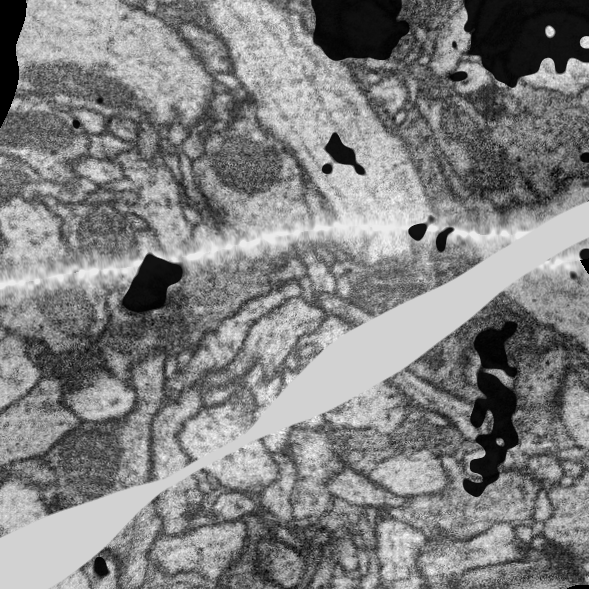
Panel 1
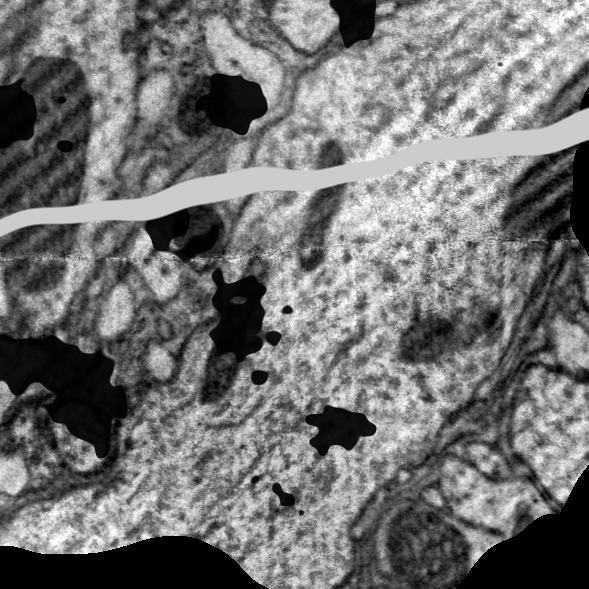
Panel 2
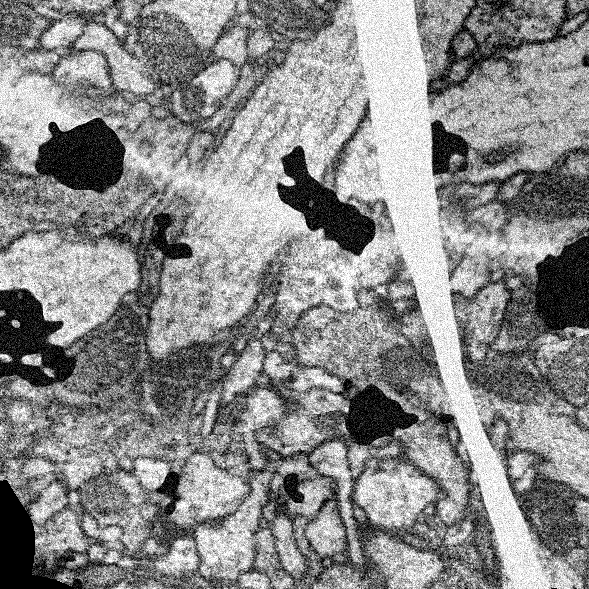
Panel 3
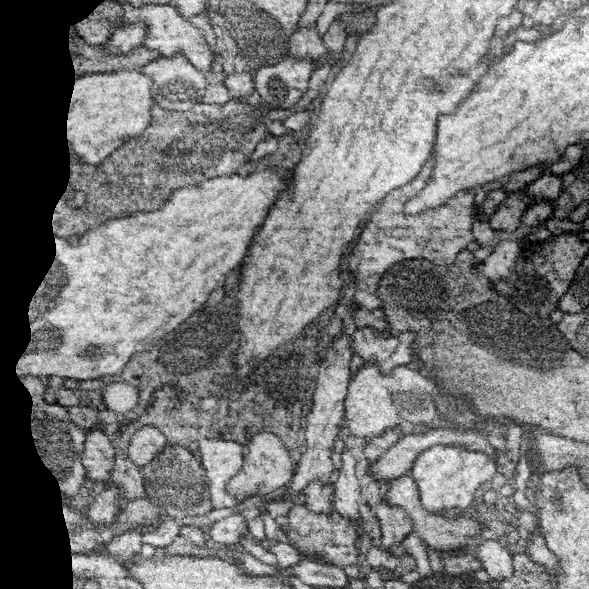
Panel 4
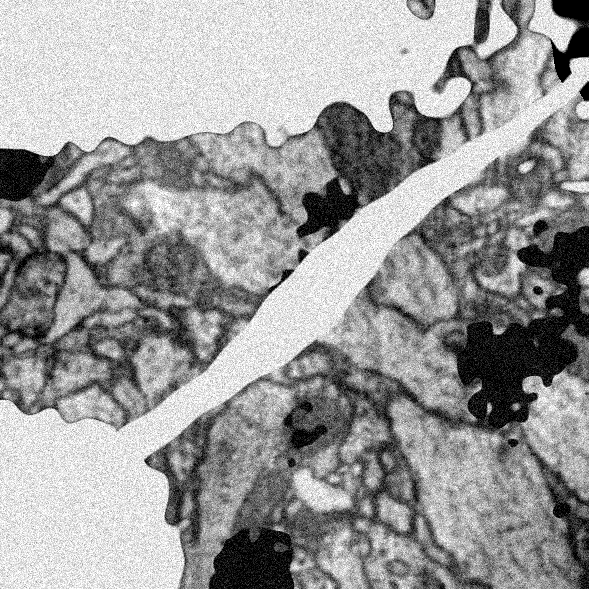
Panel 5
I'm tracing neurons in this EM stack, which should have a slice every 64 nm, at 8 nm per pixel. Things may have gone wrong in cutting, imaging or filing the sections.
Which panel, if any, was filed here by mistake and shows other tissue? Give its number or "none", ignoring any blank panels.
2

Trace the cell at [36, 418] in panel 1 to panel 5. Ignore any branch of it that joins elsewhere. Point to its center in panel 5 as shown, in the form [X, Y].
[273, 430]

